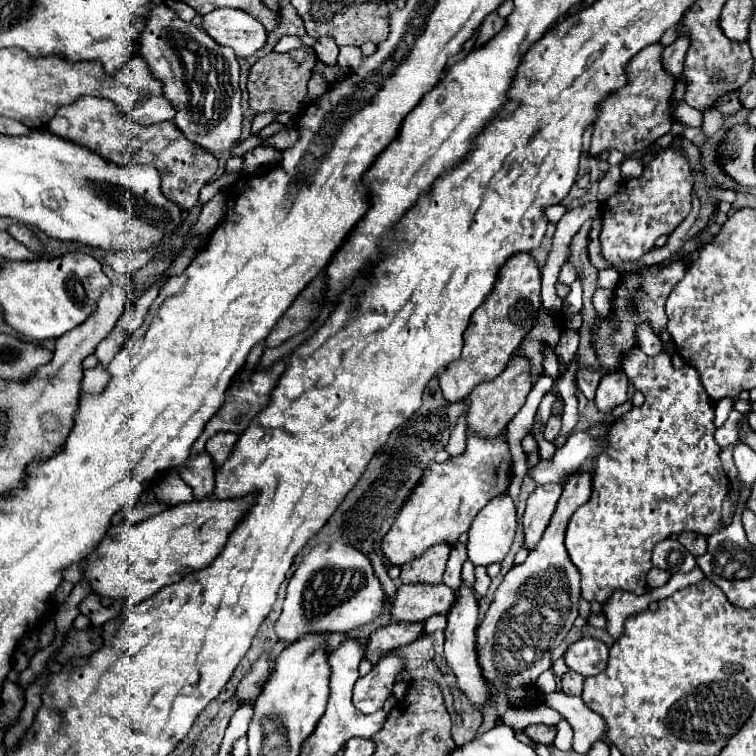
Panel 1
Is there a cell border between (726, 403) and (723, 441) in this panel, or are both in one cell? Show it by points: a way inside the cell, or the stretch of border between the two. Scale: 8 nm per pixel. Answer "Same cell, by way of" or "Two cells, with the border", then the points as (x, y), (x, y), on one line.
Two cells, with the border (717, 429), (724, 425), (724, 423), (728, 420), (730, 411), (732, 411), (732, 409), (735, 407)

